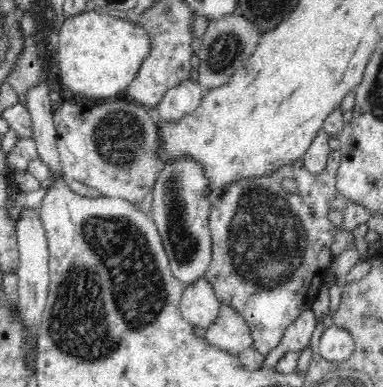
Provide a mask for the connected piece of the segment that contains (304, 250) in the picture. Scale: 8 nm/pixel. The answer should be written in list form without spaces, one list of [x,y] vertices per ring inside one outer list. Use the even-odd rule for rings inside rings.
[[[331,149],[323,171],[318,174],[307,171],[303,166],[295,168],[293,163],[285,164],[278,167],[270,174],[256,178],[243,178],[238,182],[226,185],[222,189],[222,195],[213,199],[212,208],[209,213],[209,229],[212,239],[212,263],[210,264],[209,270],[206,271],[204,278],[213,286],[215,295],[220,299],[223,305],[231,306],[245,318],[253,340],[252,347],[264,356],[281,343],[281,337],[283,337],[285,329],[287,329],[303,311],[311,308],[313,301],[315,301],[315,297],[317,297],[317,293],[319,293],[319,287],[324,283],[324,277],[329,272],[329,266],[332,265],[333,261],[330,248],[331,243],[333,243],[333,238],[335,237],[335,233],[337,233],[337,223],[331,221],[331,215],[333,215],[333,213],[343,215],[343,219],[341,219],[339,225],[342,225],[346,230],[353,230],[358,226],[357,223],[365,223],[365,221],[367,221],[367,213],[361,213],[361,215],[357,215],[357,213],[353,213],[353,211],[345,213],[345,205],[351,207],[351,201],[347,201],[347,198],[343,197],[336,188],[336,173],[338,172],[340,161],[341,152]],[[287,181],[295,181],[295,183],[297,183],[297,193],[289,193],[287,189],[283,189],[283,185],[287,185]]]

